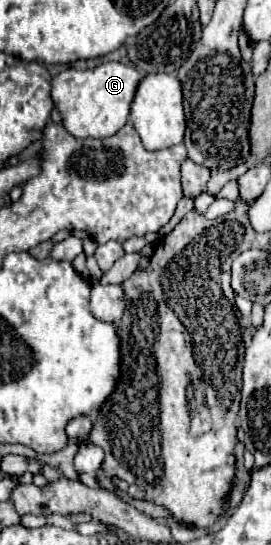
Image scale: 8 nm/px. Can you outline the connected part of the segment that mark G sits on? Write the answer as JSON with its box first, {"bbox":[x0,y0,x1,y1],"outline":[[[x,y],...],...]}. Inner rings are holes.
{"bbox":[51,62,143,138],"outline":[[[105,62],[87,70],[63,70],[51,82],[51,96],[63,114],[63,128],[75,138],[109,138],[117,134],[129,120],[139,78],[143,78],[139,70],[121,62]]]}

